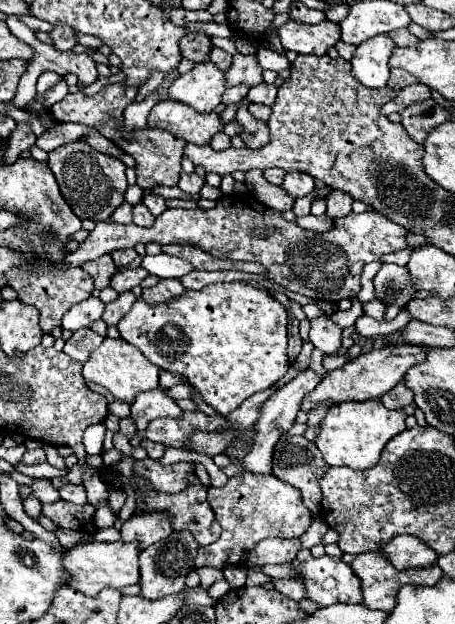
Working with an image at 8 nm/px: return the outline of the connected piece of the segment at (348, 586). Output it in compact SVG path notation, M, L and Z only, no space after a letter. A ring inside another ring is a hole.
M308 557L306 561L290 561L298 571L298 581L306 587L306 599L328 607L334 603L362 603L360 579L340 557Z

